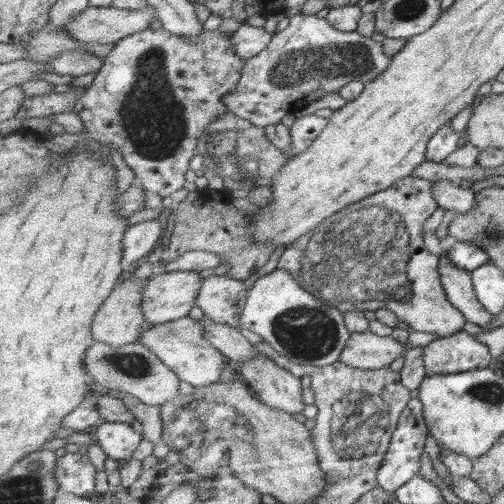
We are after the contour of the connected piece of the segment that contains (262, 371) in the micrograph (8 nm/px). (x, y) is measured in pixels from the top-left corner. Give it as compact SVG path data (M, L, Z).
M255 357L238 363L234 368L267 406L291 414L299 414L305 410L301 378L273 359Z

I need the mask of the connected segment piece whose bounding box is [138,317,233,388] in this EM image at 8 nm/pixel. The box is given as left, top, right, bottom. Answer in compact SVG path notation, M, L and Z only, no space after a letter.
M190 317L147 326L138 340L152 350L173 372L176 372L181 380L188 382L193 388L211 386L214 382L221 380L223 368L233 368L231 360L206 339L202 321Z

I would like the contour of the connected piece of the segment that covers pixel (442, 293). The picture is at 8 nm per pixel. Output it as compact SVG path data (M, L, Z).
M409 176L398 181L396 185L391 186L388 190L365 197L359 202L346 206L344 209L336 212L332 217L326 218L310 233L304 234L295 244L291 244L287 250L284 250L278 260L277 268L288 270L305 290L308 290L318 299L321 299L321 302L332 307L337 307L343 314L352 310L371 310L375 312L376 310L387 307L397 313L400 321L406 323L417 332L431 332L437 334L439 337L448 337L452 334L459 333L463 330L463 326L467 324L468 319L465 318L465 315L456 306L452 305L452 302L449 302L448 294L446 293L440 273L440 255L431 254L431 252L425 248L425 242L423 242L423 224L425 224L425 220L440 207L440 204L433 195L433 186L435 186L435 182L431 182L431 180Z

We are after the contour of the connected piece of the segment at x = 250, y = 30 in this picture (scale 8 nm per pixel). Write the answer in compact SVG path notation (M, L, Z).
M242 24L232 35L232 41L236 53L245 60L257 56L263 52L272 41L273 33L270 33L264 26L249 26Z

